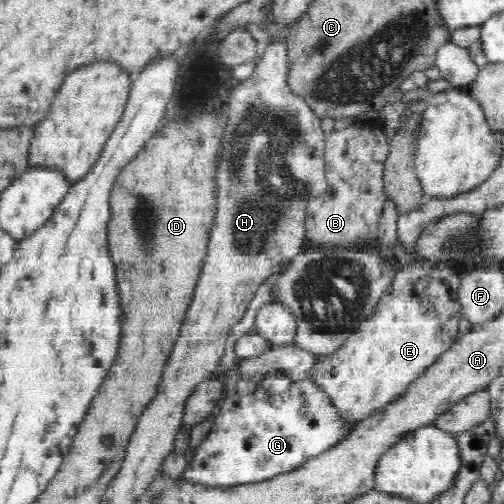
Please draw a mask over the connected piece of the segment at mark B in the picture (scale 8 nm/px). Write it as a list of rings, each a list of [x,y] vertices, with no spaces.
[[[358,123],[349,127],[341,126],[325,136],[325,179],[327,190],[314,198],[306,210],[306,238],[316,244],[336,247],[362,246],[377,238],[378,224],[384,210],[383,171],[388,154],[387,138],[380,126],[368,126]]]

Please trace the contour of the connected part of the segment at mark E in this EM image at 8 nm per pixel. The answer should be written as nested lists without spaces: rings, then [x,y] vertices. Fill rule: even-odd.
[[[429,260],[408,263],[406,267],[400,267],[400,271],[395,274],[393,284],[385,291],[385,296],[381,298],[377,309],[374,313],[361,323],[357,331],[350,335],[348,340],[338,348],[335,352],[327,355],[318,355],[314,368],[310,370],[310,379],[315,382],[321,390],[326,392],[327,397],[332,402],[335,409],[339,412],[339,417],[347,422],[347,425],[354,426],[358,421],[364,421],[397,400],[402,393],[408,390],[408,387],[426,372],[426,368],[435,362],[446,350],[450,350],[450,346],[454,344],[454,340],[458,338],[458,324],[462,320],[461,308],[459,303],[458,288],[460,286],[460,276],[450,270],[450,266],[440,266],[438,263],[431,263]]]

